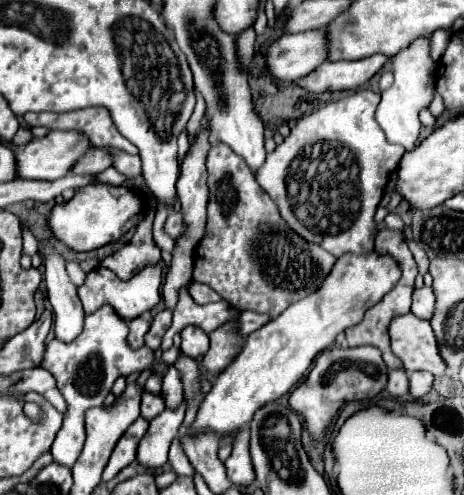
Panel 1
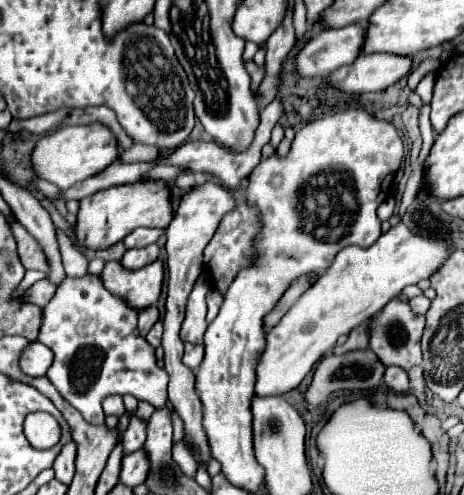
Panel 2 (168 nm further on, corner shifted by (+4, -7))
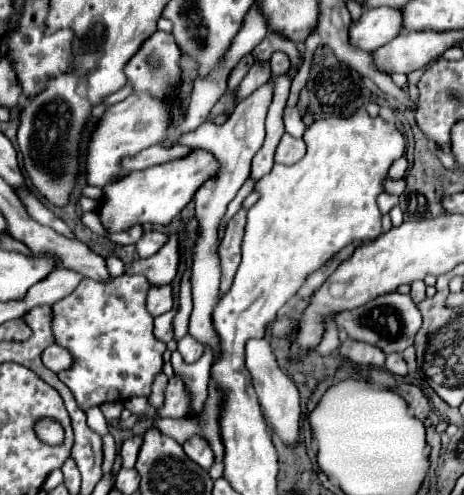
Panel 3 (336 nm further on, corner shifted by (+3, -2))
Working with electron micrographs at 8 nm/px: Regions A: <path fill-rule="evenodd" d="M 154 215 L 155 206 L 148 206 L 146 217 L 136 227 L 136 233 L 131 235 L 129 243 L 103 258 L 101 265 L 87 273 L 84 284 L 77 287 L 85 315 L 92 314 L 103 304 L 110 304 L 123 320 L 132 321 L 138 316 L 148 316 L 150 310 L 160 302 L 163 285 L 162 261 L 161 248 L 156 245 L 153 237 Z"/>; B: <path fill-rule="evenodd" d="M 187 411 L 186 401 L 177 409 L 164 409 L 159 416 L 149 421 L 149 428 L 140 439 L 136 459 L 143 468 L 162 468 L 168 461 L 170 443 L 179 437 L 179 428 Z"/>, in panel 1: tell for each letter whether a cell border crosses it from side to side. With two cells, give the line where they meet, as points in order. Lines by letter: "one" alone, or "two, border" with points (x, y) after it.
A: two, border (160, 263), (145, 265), (128, 279), (121, 279), (111, 269), (100, 265)
B: one

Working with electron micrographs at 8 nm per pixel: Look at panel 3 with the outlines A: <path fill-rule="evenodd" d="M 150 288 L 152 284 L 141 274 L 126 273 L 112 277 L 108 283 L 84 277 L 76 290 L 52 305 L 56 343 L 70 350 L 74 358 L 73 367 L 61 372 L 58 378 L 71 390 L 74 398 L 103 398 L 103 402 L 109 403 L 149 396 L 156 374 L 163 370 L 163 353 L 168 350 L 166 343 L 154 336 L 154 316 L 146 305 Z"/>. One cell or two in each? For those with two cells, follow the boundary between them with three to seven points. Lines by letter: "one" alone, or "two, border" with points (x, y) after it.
A: one

